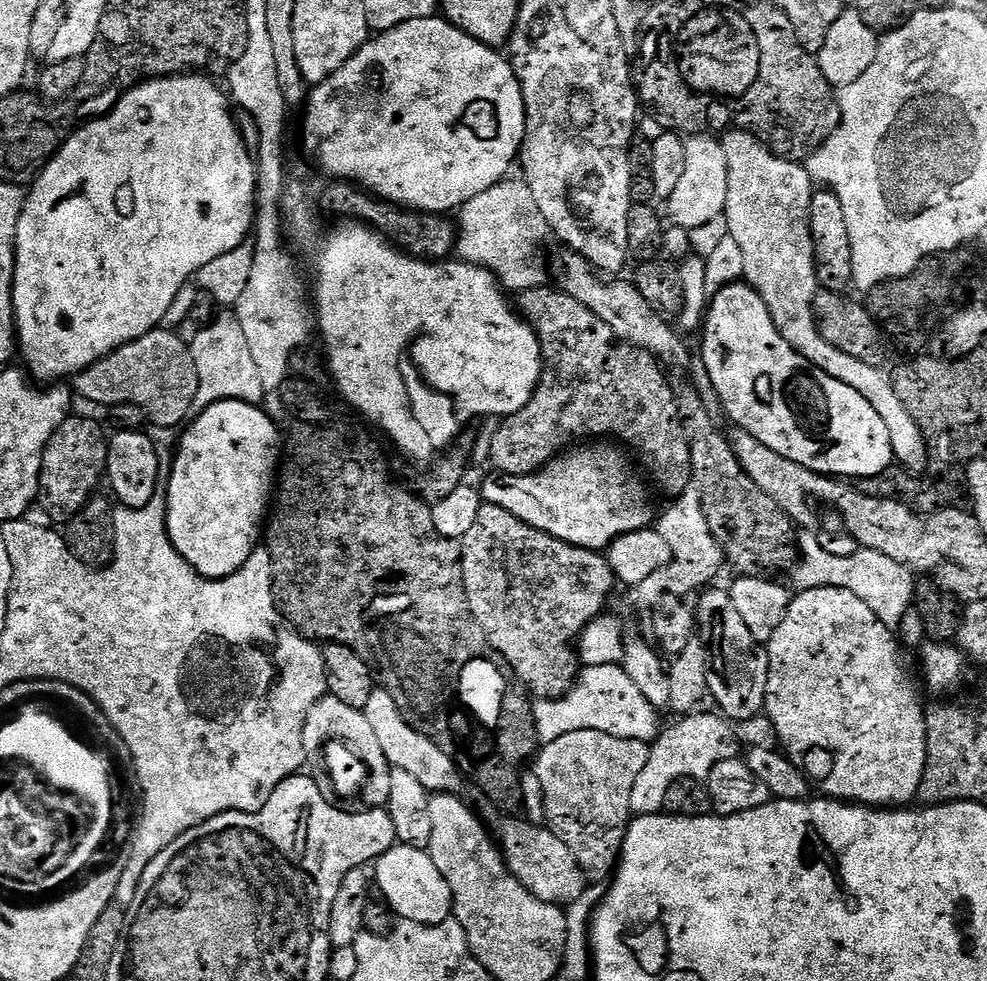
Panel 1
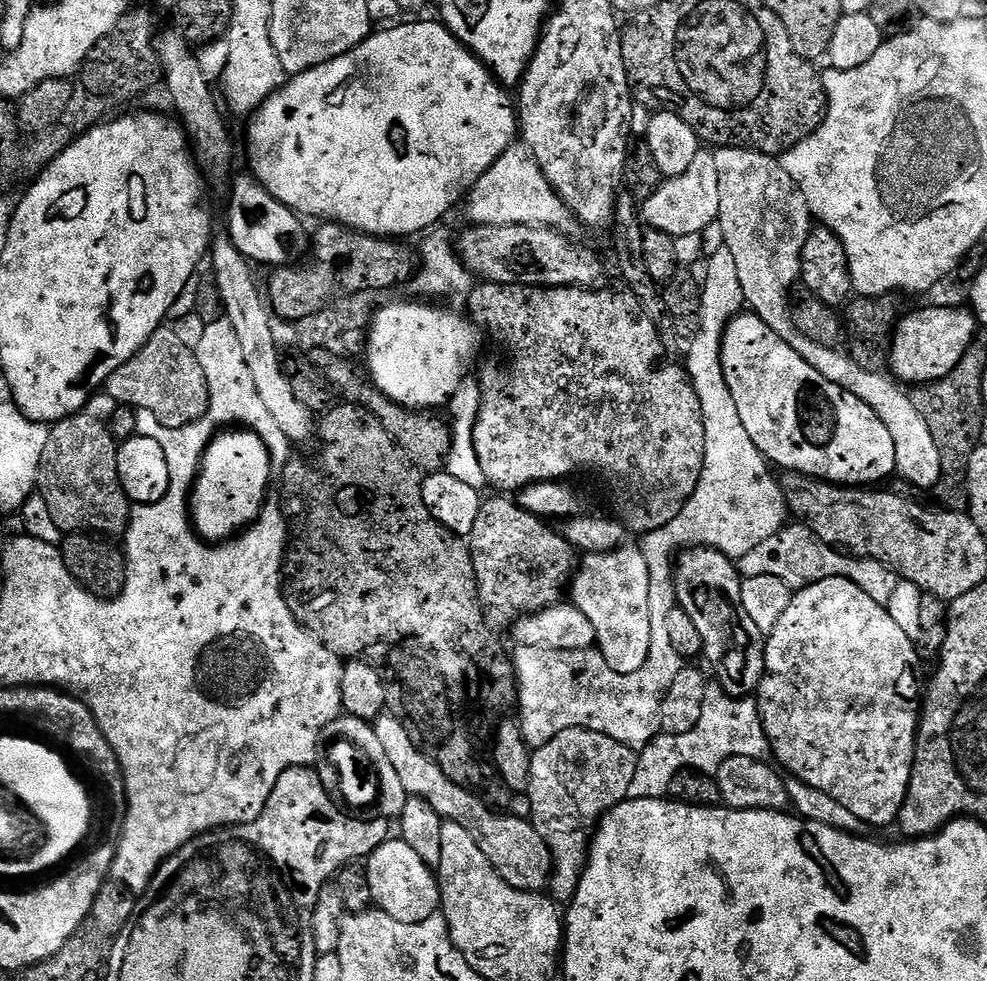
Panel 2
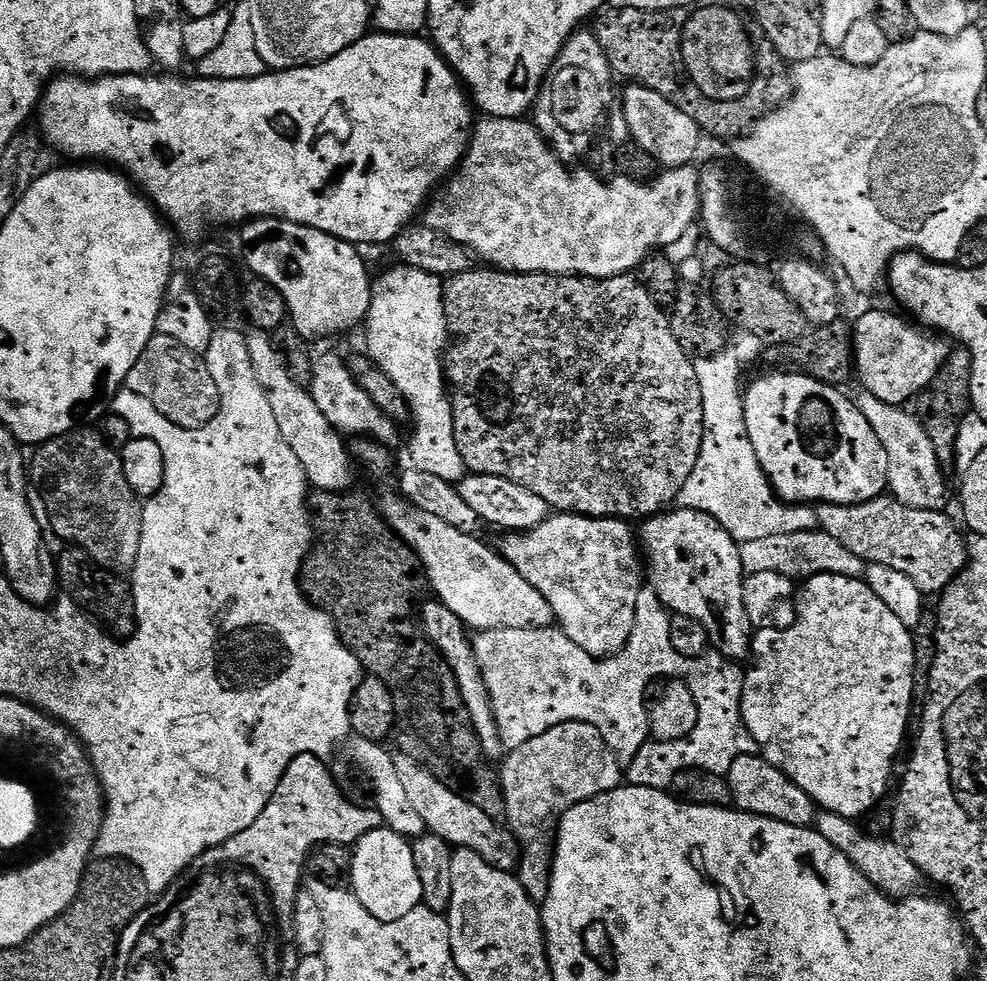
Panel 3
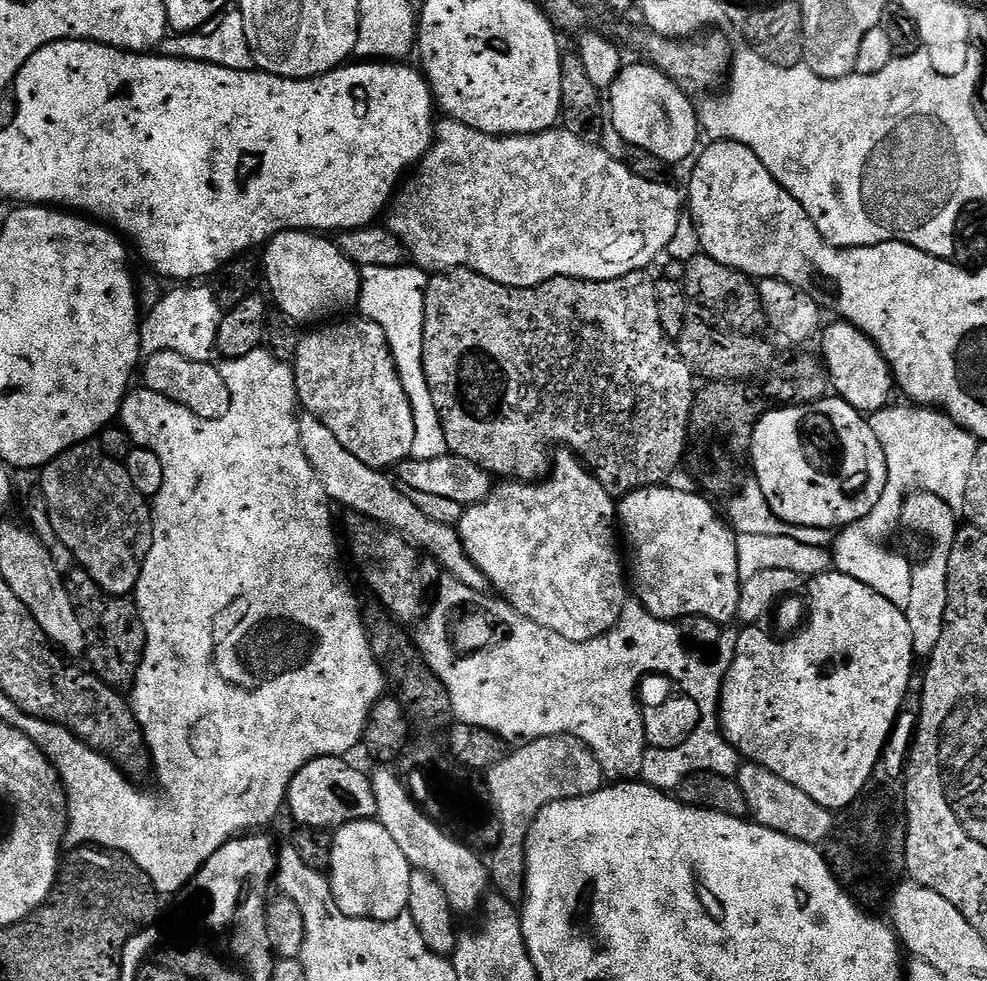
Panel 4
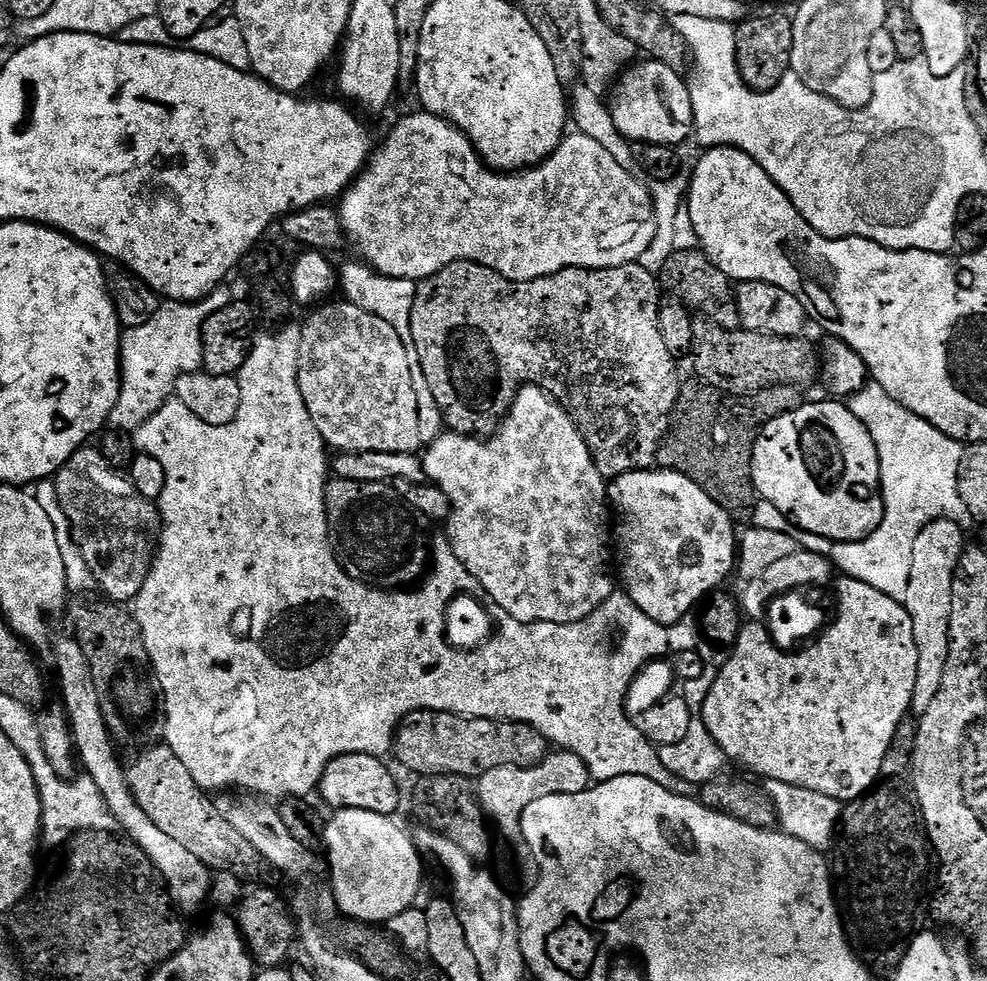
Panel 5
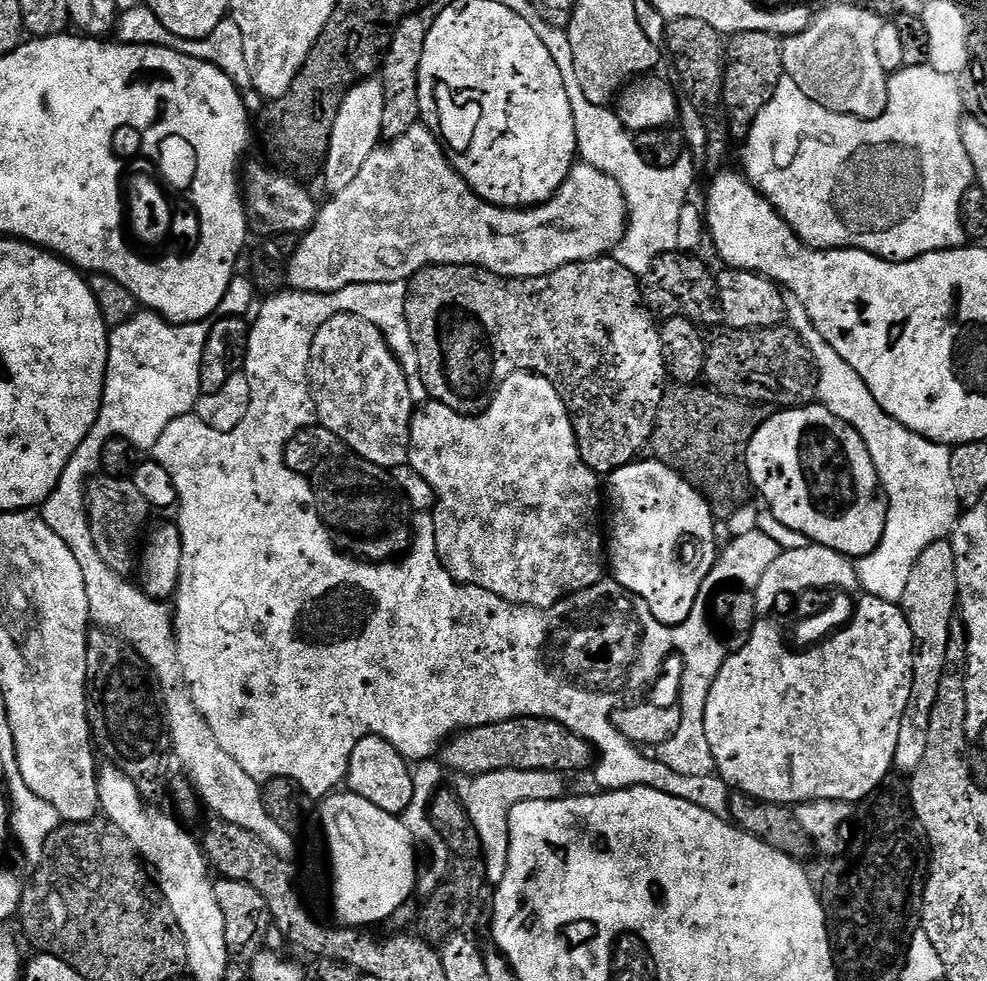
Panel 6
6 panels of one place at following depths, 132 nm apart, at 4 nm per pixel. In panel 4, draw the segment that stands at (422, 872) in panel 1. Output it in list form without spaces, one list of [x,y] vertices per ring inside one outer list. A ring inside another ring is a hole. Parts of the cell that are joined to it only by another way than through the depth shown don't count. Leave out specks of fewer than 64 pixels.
[[[375,819],[356,820],[352,824],[344,824],[335,829],[332,838],[330,879],[332,893],[346,915],[360,916],[363,920],[393,920],[405,915],[408,911],[408,899],[412,893],[413,871],[412,863],[408,861],[398,842],[390,838],[390,830],[383,828]]]

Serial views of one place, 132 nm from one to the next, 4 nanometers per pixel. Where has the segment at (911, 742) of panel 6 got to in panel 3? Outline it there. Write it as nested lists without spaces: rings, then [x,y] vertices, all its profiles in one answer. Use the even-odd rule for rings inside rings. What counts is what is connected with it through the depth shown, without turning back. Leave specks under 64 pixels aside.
[[[861,391],[854,403],[860,413],[870,422],[870,430],[878,434],[878,442],[882,442],[882,450],[886,450],[888,459],[887,491],[893,500],[902,502],[914,510],[941,511],[945,506],[948,488],[944,485],[944,472],[940,469],[941,457],[936,455],[930,438],[926,438],[926,430],[922,430],[920,421],[911,411],[895,404],[887,404],[874,394]]]

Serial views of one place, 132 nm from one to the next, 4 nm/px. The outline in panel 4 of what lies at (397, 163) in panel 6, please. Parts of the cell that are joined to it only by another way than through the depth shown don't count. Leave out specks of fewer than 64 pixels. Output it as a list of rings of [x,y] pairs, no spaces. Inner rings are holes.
[[[451,118],[441,119],[436,125],[436,139],[432,148],[411,173],[412,181],[410,176],[407,183],[392,197],[391,205],[386,212],[386,227],[404,243],[404,249],[408,251],[411,263],[432,274],[447,272],[450,268],[469,268],[502,286],[533,288],[559,276],[569,276],[579,280],[613,280],[631,272],[639,272],[647,269],[649,267],[647,264],[659,252],[663,253],[674,237],[682,215],[680,208],[682,192],[681,189],[679,192],[678,189],[671,188],[660,180],[642,178],[637,172],[632,171],[623,159],[615,160],[611,156],[613,153],[605,148],[578,138],[563,126],[550,128],[546,132],[537,132],[534,136],[491,136],[482,130],[471,128],[469,124]]]

